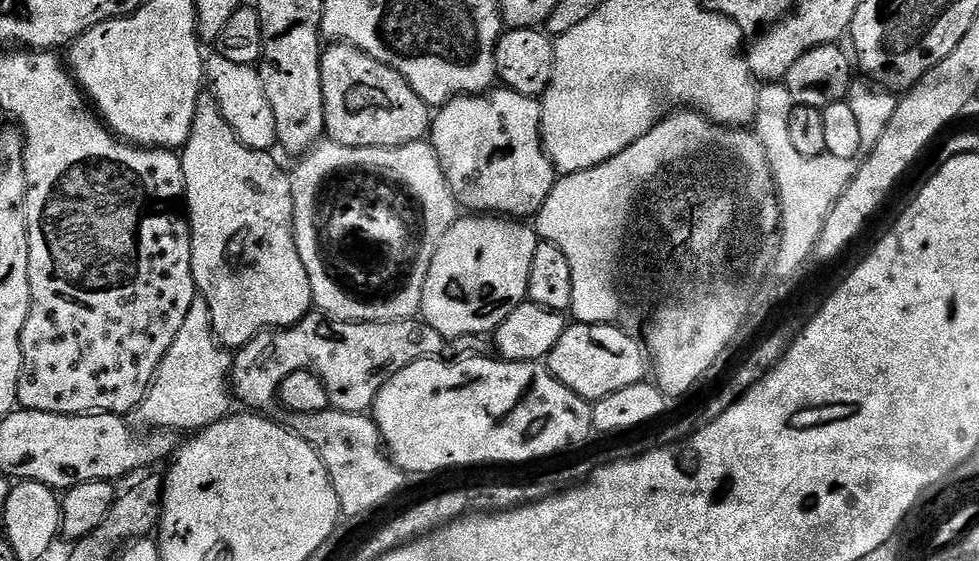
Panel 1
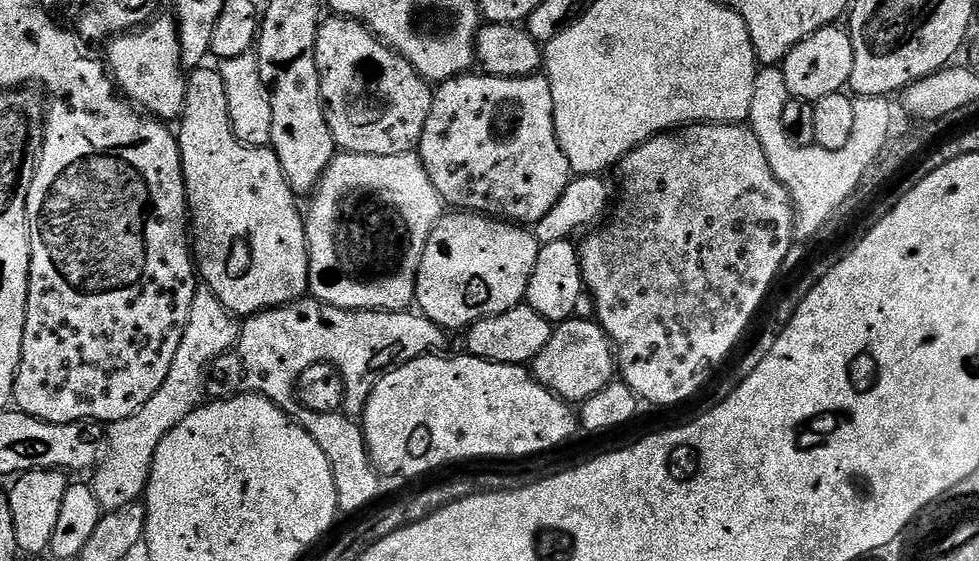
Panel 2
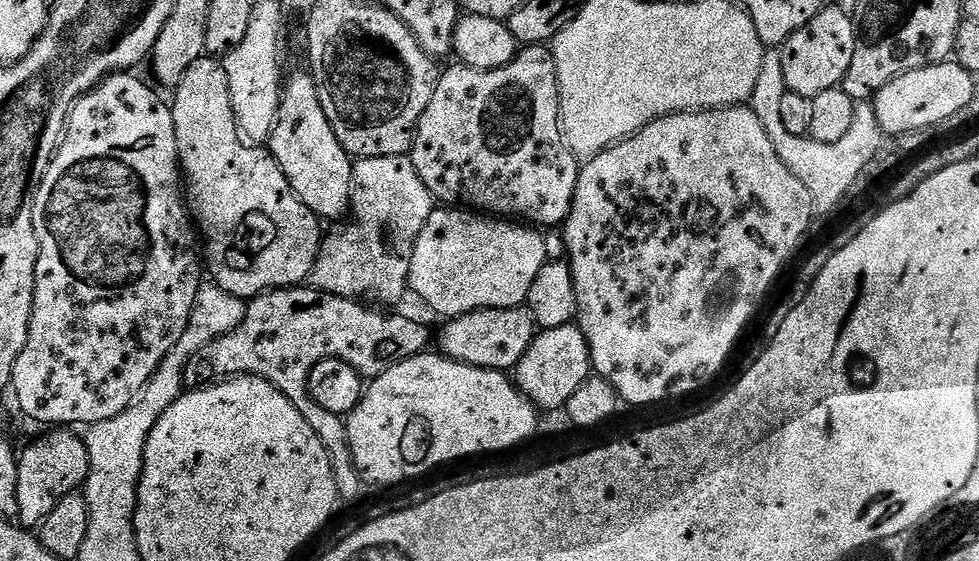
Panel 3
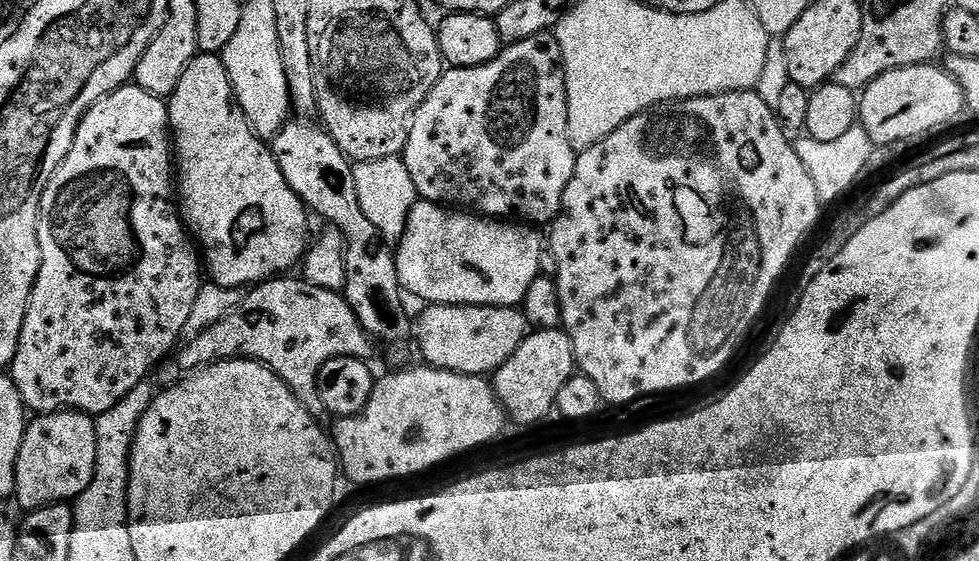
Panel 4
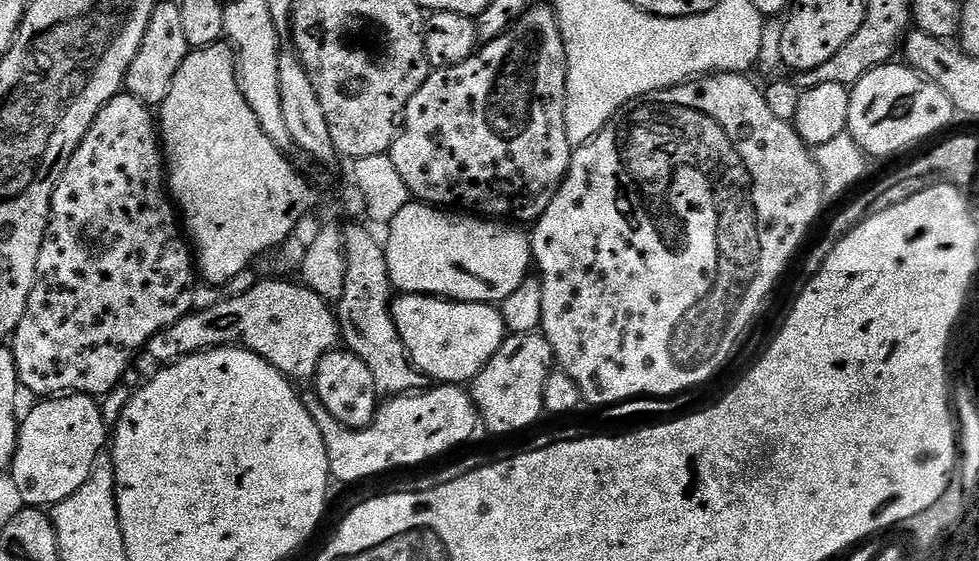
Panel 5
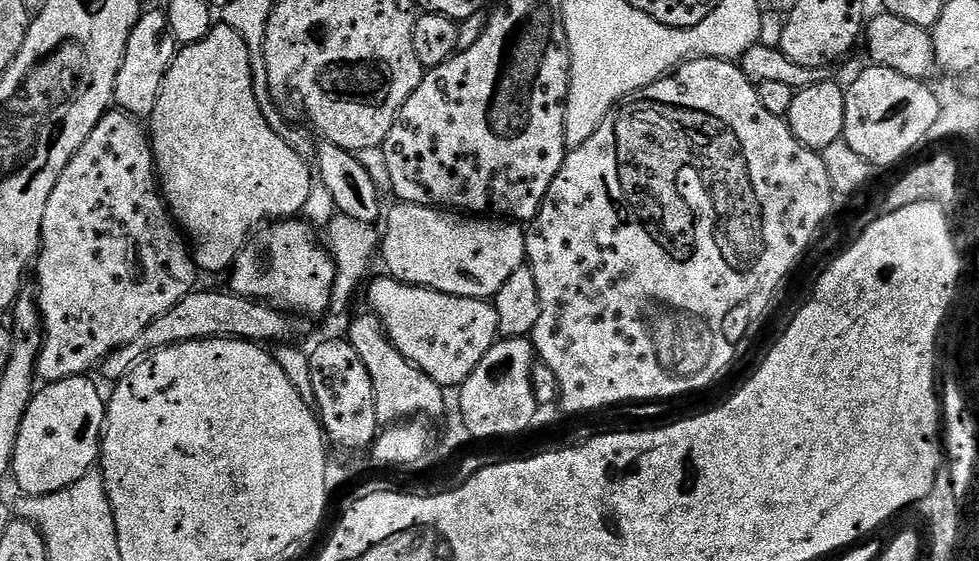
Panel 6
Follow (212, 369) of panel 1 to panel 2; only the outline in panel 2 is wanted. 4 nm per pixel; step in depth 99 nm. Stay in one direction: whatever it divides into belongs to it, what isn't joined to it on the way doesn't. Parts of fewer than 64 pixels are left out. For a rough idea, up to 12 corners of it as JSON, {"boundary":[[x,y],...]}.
{"boundary":[[197,287],[158,394],[107,425],[90,487],[104,512],[143,497],[162,438],[200,407],[241,331]]}

